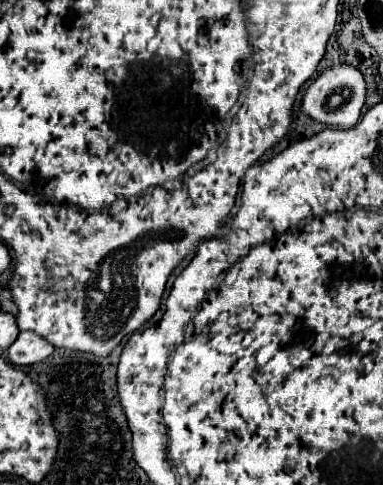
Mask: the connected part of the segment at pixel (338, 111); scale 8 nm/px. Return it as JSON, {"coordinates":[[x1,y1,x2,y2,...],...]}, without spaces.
{"coordinates":[[339,64,323,70,317,80,307,88,303,96,303,112,321,124,329,124,335,128,353,128,359,122,361,108,365,104,367,84,361,70,349,64]]}

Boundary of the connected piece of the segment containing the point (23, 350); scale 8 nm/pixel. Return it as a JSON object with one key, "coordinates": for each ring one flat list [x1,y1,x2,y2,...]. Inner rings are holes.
{"coordinates":[[19,332,17,340,9,346,7,358,17,366,27,366,39,360,45,360,53,352,53,344,41,338,35,332]]}

